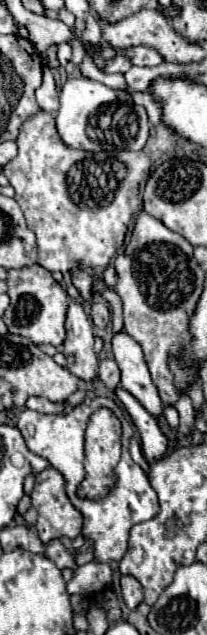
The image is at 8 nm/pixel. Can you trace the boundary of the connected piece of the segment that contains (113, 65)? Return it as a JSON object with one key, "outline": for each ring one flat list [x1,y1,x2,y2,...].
{"outline":[[114,56,112,60,106,60,104,72,108,74,126,74,130,70,130,60,126,56]]}

